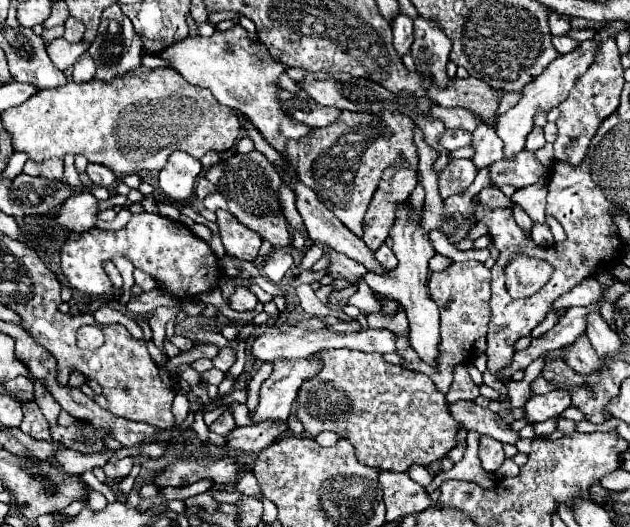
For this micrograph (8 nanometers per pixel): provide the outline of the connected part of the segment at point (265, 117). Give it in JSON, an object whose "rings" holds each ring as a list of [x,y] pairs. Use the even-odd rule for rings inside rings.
{"rings":[[[241,25],[227,31],[215,31],[211,37],[181,39],[155,57],[167,61],[171,69],[179,71],[183,79],[187,79],[187,83],[209,87],[221,105],[247,115],[267,143],[279,153],[285,151],[287,139],[301,139],[311,131],[311,127],[295,123],[279,109],[277,85],[273,83],[281,73],[287,71],[287,65],[275,61],[263,43],[253,43]]]}

